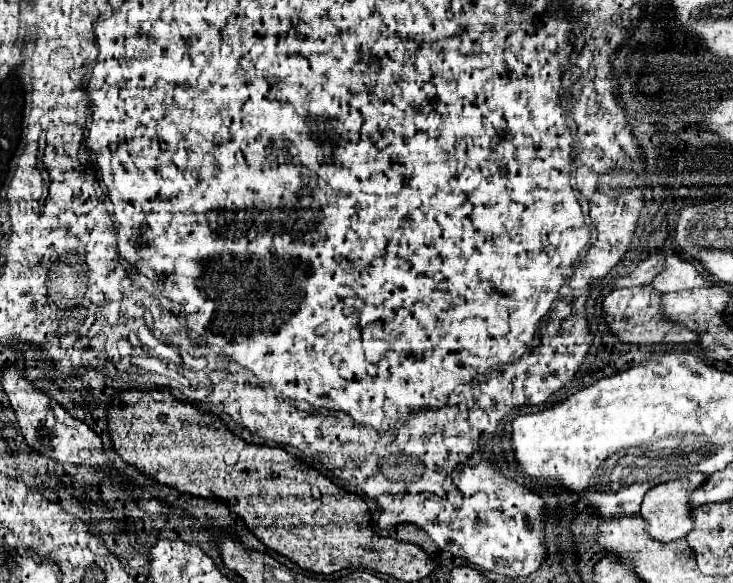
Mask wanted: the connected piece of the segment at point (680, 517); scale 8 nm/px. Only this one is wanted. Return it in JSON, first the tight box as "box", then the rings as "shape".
{"box":[641,473,709,541],"shape":[[[693,473],[685,479],[661,483],[661,485],[647,491],[647,495],[641,503],[641,517],[645,517],[645,521],[649,523],[647,531],[651,533],[653,539],[657,539],[657,541],[675,541],[675,539],[685,537],[693,529],[691,493],[697,491],[707,479],[709,479],[709,475],[705,475],[705,473]]]}

